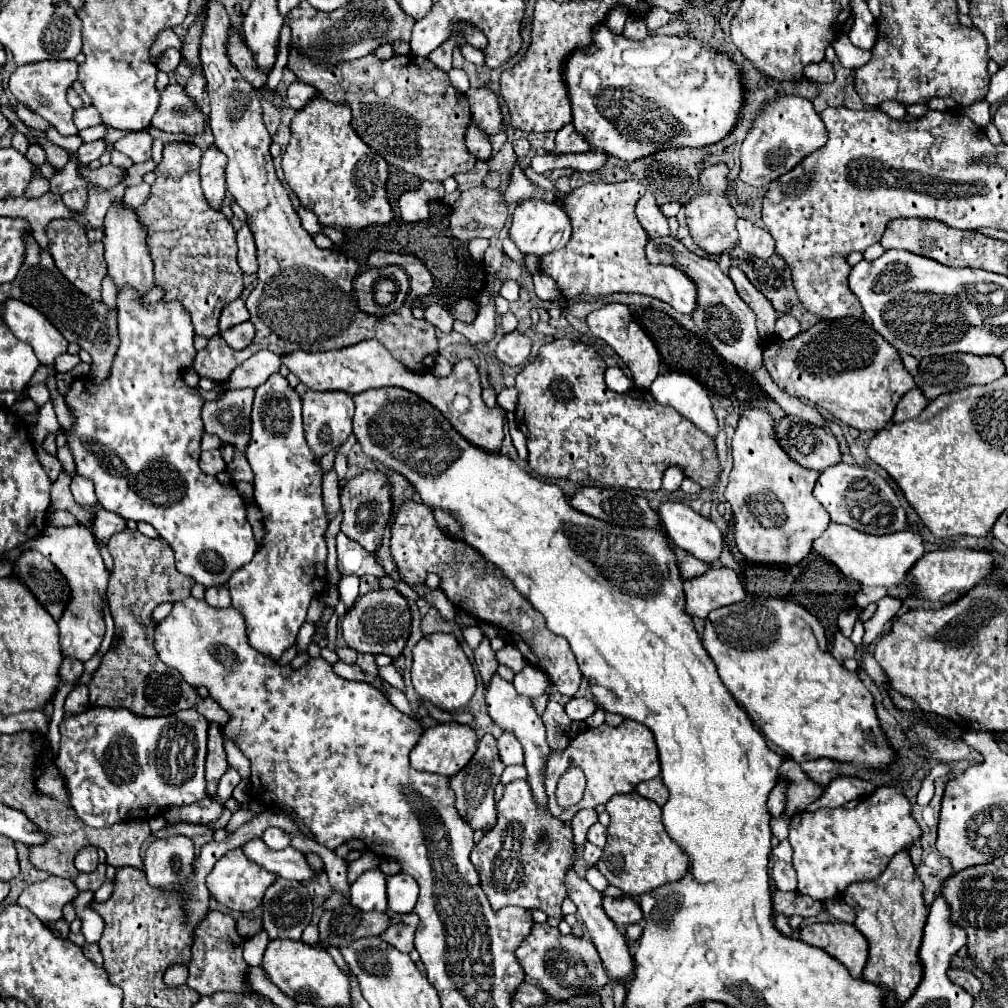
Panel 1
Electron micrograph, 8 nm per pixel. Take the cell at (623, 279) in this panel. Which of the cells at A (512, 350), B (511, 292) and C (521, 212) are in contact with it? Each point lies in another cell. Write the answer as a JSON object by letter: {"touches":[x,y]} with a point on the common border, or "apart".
{"A":"apart","B":"apart","C":{"touches":[570,233]}}

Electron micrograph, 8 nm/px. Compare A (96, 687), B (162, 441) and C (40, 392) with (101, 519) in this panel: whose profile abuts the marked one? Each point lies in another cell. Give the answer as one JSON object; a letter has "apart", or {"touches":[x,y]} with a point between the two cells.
{"A":{"touches":[115,533]},"B":{"touches":[112,511]},"C":"apart"}

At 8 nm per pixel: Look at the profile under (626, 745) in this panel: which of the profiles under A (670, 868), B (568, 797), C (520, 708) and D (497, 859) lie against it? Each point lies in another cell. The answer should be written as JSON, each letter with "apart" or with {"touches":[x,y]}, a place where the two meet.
{"A":{"touches":[619,793]},"B":{"touches":[584,787]},"C":{"touches":[543,779]},"D":{"touches":[554,815]}}

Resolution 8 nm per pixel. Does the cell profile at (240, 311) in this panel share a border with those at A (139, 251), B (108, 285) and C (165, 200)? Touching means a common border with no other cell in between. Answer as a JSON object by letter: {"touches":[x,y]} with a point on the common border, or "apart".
{"A":"apart","B":"apart","C":{"touches":[221,312]}}

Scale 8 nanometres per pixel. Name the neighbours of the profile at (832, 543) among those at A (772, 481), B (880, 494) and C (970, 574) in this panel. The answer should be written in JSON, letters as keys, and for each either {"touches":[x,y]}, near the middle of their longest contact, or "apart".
{"A":{"touches":[820,535]},"B":{"touches":[864,531]},"C":{"touches":[910,569]}}

